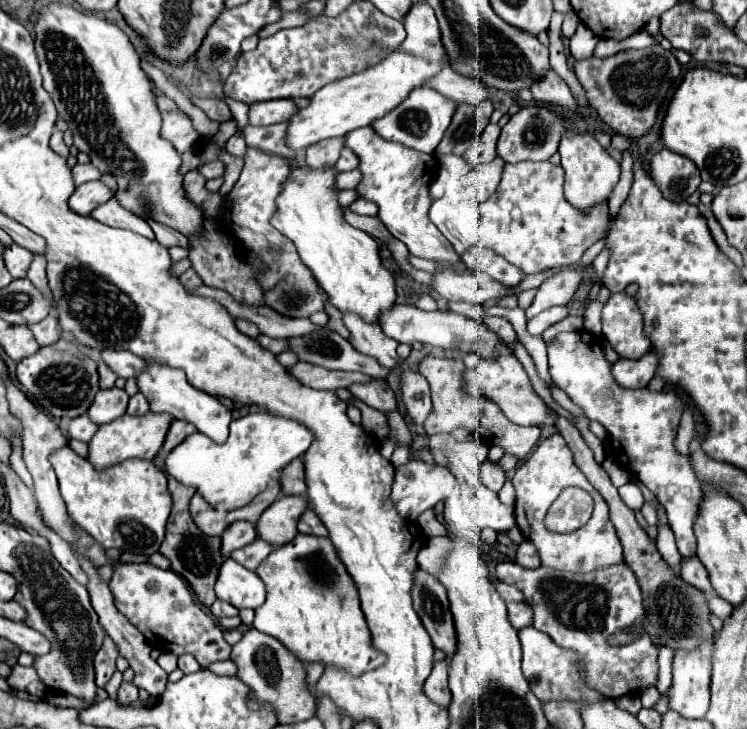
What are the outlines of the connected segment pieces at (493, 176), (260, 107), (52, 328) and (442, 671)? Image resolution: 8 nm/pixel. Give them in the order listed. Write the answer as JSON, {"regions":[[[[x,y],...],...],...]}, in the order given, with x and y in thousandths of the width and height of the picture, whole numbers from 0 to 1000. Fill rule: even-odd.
{"regions":[[[[665,214],[657,225],[641,225],[628,239],[633,244],[633,266],[636,266],[636,272],[652,274],[663,263],[668,247],[671,247],[673,228],[676,228],[676,219],[668,219],[668,214]]],[[[357,137],[357,140],[344,140],[333,151],[333,167],[339,173],[360,173],[360,170],[373,170],[384,167],[390,159],[395,159],[400,148],[395,145],[392,137]]],[[[63,433],[60,439],[41,444],[41,455],[55,475],[68,475],[79,466],[79,442],[74,433]]],[[[582,908],[577,927],[566,938],[566,949],[588,968],[598,971],[604,966],[604,949],[598,944],[598,908]]]]}

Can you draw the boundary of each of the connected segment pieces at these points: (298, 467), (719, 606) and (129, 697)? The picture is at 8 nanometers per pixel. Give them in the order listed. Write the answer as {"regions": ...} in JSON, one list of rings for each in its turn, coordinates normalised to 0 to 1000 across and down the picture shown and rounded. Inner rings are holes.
{"regions":[[[[395,628],[390,636],[384,636],[384,642],[379,642],[376,650],[373,650],[373,661],[376,661],[379,678],[408,680],[411,667],[408,667],[408,658],[406,658],[406,631]]],[[[957,818],[957,820],[946,820],[946,829],[949,829],[949,837],[957,842],[957,845],[963,845],[965,850],[971,850],[973,845],[979,845],[979,829],[973,829],[971,823],[963,823],[963,818]]],[[[165,936],[159,949],[157,949],[157,966],[159,968],[175,968],[183,960],[183,952],[186,952],[186,947],[181,944],[178,936]]]]}

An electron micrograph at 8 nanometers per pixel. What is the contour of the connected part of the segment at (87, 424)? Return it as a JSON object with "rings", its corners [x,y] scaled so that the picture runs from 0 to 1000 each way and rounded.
{"rings":[[[116,568],[100,573],[100,576],[92,576],[92,595],[95,601],[100,604],[108,604],[108,606],[119,606],[124,601],[124,595],[130,593],[130,582],[122,579],[122,573]]]}

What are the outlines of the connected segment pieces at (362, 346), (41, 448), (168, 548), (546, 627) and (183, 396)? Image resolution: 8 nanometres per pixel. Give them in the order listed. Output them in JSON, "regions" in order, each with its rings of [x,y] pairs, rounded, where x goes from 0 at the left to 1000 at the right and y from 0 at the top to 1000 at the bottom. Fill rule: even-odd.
{"regions":[[[[470,428],[459,431],[459,444],[467,453],[467,469],[475,475],[475,480],[491,488],[502,488],[507,499],[521,508],[537,505],[537,491],[531,488],[531,469],[515,461],[507,447],[486,444],[486,439],[470,433]]],[[[4,510],[4,524],[9,524],[9,549],[12,549],[12,560],[15,560],[15,568],[20,568],[25,573],[25,579],[31,582],[31,631],[44,653],[44,661],[47,661],[47,683],[50,683],[50,691],[52,691],[52,702],[58,708],[58,716],[71,724],[84,741],[90,741],[92,746],[100,743],[100,730],[98,730],[98,722],[95,722],[95,711],[90,705],[90,697],[87,697],[87,689],[79,678],[79,664],[76,664],[76,653],[74,653],[74,645],[66,634],[66,623],[74,617],[74,615],[82,615],[90,609],[90,604],[84,601],[79,584],[74,576],[68,576],[66,568],[60,568],[58,562],[52,562],[12,519],[9,510]]],[[[224,653],[224,656],[226,656],[226,675],[229,675],[229,683],[232,683],[232,694],[229,694],[229,708],[224,713],[224,733],[221,733],[221,741],[213,752],[213,757],[229,768],[229,782],[234,782],[240,790],[245,790],[253,798],[253,804],[258,807],[258,812],[264,815],[264,823],[274,834],[280,834],[290,823],[290,818],[285,812],[285,801],[288,801],[293,779],[299,774],[299,763],[296,763],[296,754],[293,754],[296,741],[266,730],[266,724],[256,713],[253,686],[261,678],[261,672],[240,664],[229,653]]],[[[673,771],[673,774],[665,774],[665,793],[671,798],[692,804],[703,815],[705,829],[714,829],[714,840],[716,840],[714,859],[719,864],[735,870],[743,883],[754,889],[764,889],[775,897],[775,911],[780,911],[780,919],[791,944],[823,960],[839,952],[858,952],[863,944],[880,938],[880,919],[882,919],[880,889],[871,883],[871,875],[866,872],[863,864],[853,864],[855,867],[853,875],[837,886],[815,883],[815,872],[829,867],[842,867],[850,861],[853,853],[858,856],[858,850],[863,848],[858,809],[845,779],[839,779],[839,774],[823,774],[810,782],[797,782],[791,787],[767,787],[767,785],[748,785],[740,779],[727,779],[727,776],[716,782],[703,782],[692,776],[689,771]]],[[[197,497],[194,510],[189,510],[183,516],[183,527],[186,535],[191,538],[191,543],[197,546],[202,565],[224,565],[232,573],[240,576],[250,576],[256,582],[261,582],[261,587],[272,595],[277,595],[280,601],[285,601],[288,606],[301,606],[307,598],[307,579],[309,579],[309,565],[288,546],[288,543],[277,543],[274,538],[258,532],[245,508],[237,505],[226,505],[210,497]]]]}

